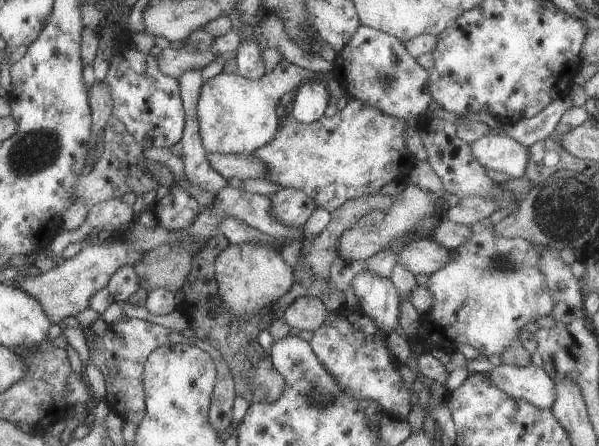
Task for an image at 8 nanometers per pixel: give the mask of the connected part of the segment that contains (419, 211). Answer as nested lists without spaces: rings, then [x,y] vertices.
[[[405,183],[405,188],[398,194],[399,198],[389,206],[387,214],[384,214],[383,222],[376,225],[353,226],[349,230],[345,230],[337,242],[337,256],[344,261],[364,261],[371,258],[381,250],[390,250],[393,240],[403,238],[407,232],[413,232],[417,228],[417,224],[425,218],[431,216],[438,217],[445,209],[444,201],[431,200],[431,194],[421,190],[418,186]]]

